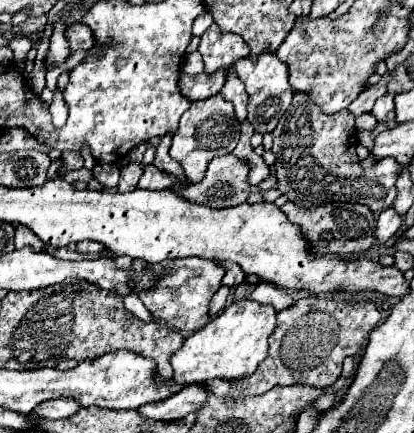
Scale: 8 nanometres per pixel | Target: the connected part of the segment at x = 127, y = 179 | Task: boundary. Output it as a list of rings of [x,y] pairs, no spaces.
[[[130,164],[130,166],[122,168],[118,182],[118,192],[130,192],[132,188],[136,188],[138,178],[142,176],[142,172],[144,172],[144,164]]]

